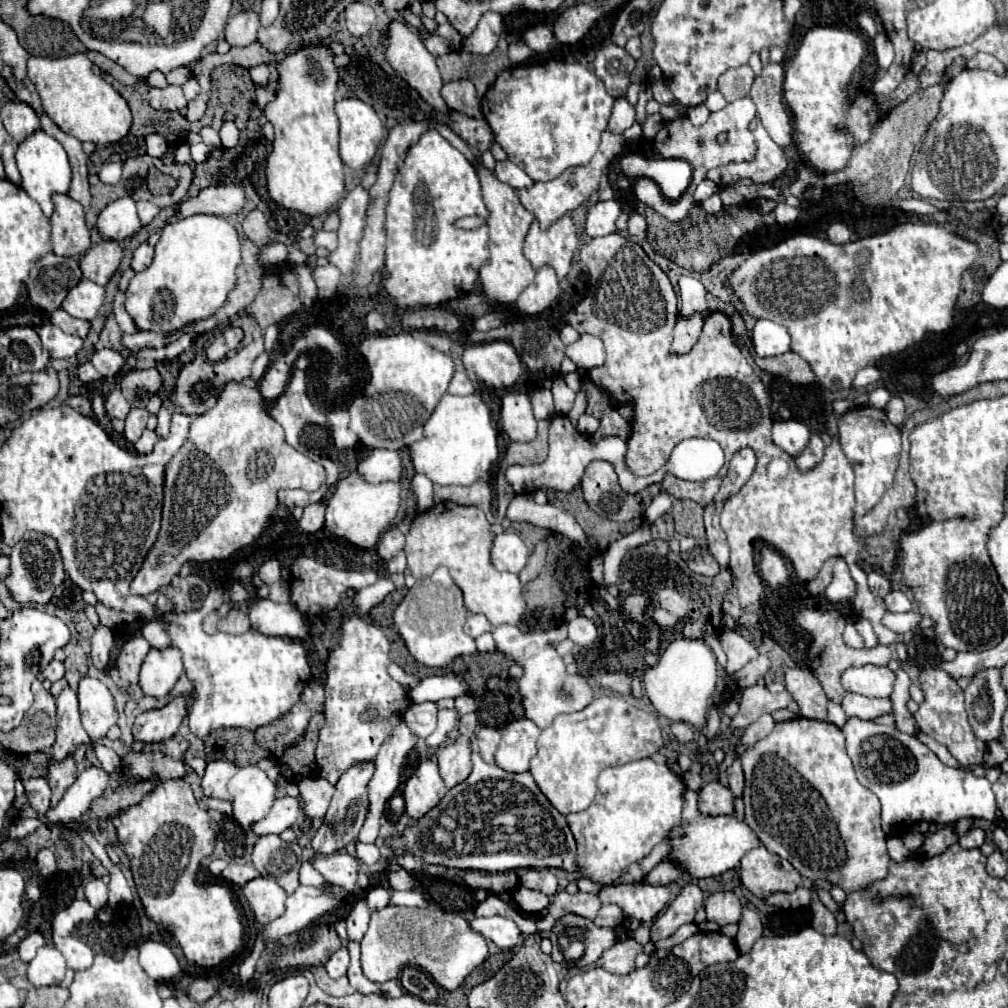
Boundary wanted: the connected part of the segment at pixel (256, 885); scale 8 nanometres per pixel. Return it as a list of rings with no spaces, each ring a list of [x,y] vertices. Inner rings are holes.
[[[255,877],[243,885],[243,895],[247,897],[255,919],[261,925],[267,925],[285,913],[285,891],[271,879]]]

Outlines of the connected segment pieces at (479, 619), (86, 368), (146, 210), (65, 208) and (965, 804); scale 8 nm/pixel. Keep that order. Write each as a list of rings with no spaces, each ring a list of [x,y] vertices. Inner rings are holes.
[[[469,615],[467,623],[465,623],[465,633],[473,639],[477,639],[479,635],[483,635],[491,629],[493,629],[493,625],[489,623],[489,619],[485,615]]]
[[[87,361],[87,363],[79,365],[79,379],[81,379],[81,381],[85,381],[85,383],[89,383],[89,381],[99,379],[99,373],[97,373],[97,369]]]
[[[139,201],[137,203],[137,209],[139,209],[139,217],[143,221],[143,225],[147,225],[153,217],[157,217],[157,213],[161,211],[157,205],[153,205],[151,201]]]
[[[69,195],[53,197],[55,211],[51,215],[53,253],[61,257],[81,257],[91,247],[91,231],[85,223],[83,207]]]
[[[849,717],[841,731],[847,739],[847,753],[855,765],[857,779],[881,801],[881,827],[889,837],[905,835],[919,821],[949,825],[961,817],[995,820],[997,805],[991,783],[969,771],[947,767],[915,735],[901,733],[895,725],[857,717]]]

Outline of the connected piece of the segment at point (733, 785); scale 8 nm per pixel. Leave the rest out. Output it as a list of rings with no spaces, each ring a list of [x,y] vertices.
[[[739,759],[733,761],[733,765],[727,769],[727,781],[729,781],[729,789],[735,793],[735,797],[741,797],[743,793],[743,769]]]

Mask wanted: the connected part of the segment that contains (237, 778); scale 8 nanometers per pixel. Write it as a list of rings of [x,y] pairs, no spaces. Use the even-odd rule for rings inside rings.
[[[249,765],[231,777],[227,789],[233,795],[233,817],[241,827],[249,827],[269,813],[277,785],[257,765]]]

